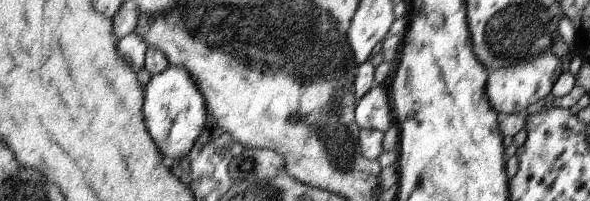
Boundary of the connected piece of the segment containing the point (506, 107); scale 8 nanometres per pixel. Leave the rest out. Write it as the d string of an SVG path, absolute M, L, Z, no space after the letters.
M553 52L541 54L540 57L528 59L527 62L502 67L499 70L493 70L491 79L489 79L489 103L497 108L502 119L508 115L526 110L531 103L544 99L555 86L560 75L563 73L564 63L562 57Z

